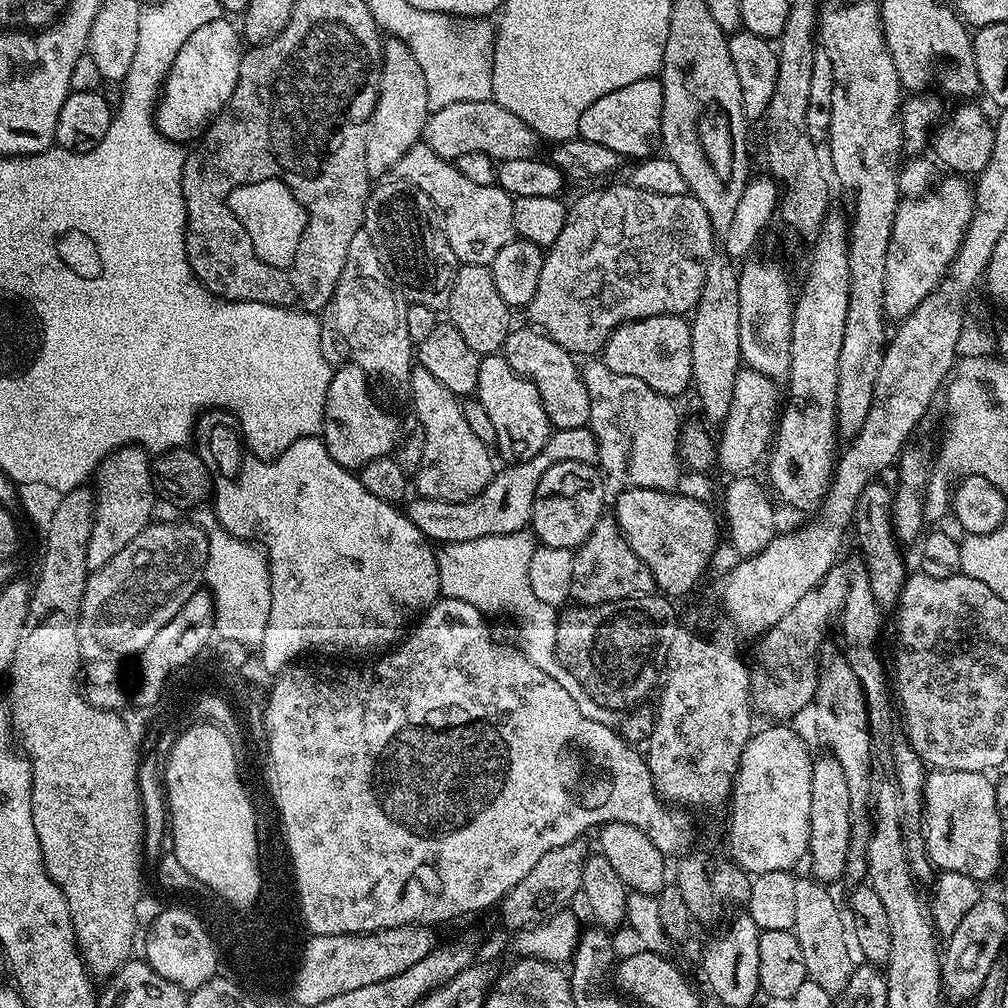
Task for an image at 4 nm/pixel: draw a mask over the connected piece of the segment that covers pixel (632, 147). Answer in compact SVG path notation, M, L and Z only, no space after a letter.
M649 78L630 82L630 86L622 86L610 94L602 94L602 98L590 102L590 106L582 110L578 136L586 142L598 142L598 146L607 146L622 158L628 159L629 156L629 161L639 162L657 151L661 122L662 86L659 79Z

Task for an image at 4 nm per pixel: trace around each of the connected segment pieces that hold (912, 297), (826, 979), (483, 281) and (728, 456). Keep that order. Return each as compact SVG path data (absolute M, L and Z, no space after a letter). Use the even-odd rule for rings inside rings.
M948 174L923 196L901 199L896 205L894 228L890 230L890 244L886 250L886 282L884 283L884 315L899 322L911 314L944 279L952 259L958 254L960 243L968 229L974 211L974 188L963 175Z
M801 875L794 882L794 926L792 933L802 946L802 955L806 961L808 979L818 982L822 990L839 994L843 992L846 982L854 967L853 949L850 947L850 936L846 931L846 920L840 917L840 908L831 896L829 889L811 875ZM849 948L849 949L848 949Z
M460 264L457 267L446 315L458 334L466 338L470 350L480 353L481 357L499 353L514 324L513 313L508 304L502 302L502 294L498 294L498 286L494 286L492 269L486 264Z
M743 367L735 376L735 384L733 386L733 398L731 408L727 415L727 419L721 425L720 431L722 434L718 442L718 460L721 466L728 474L746 474L752 470L767 453L771 438L772 438L772 408L774 406L774 386L773 379L766 377L758 371L751 368Z

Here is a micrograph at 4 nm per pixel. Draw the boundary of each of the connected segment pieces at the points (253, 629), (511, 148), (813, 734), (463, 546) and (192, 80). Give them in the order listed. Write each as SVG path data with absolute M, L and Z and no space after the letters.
M197 511L194 520L208 533L208 561L204 567L203 583L212 593L216 607L215 635L240 642L249 650L255 649L262 642L262 634L266 634L266 622L270 622L268 557L255 543L239 540L220 527L215 511L207 511Z
M495 99L484 101L454 102L453 105L445 106L442 110L431 113L422 133L423 143L429 144L436 154L443 160L456 161L462 154L486 154L493 162L501 162L506 159L532 158L540 151L541 137L518 114L510 114L510 110L496 103Z
M825 653L819 665L819 680L815 686L815 694L811 702L793 717L792 727L809 747L824 746L826 748L823 749L837 758L838 766L842 766L842 771L846 774L850 802L854 806L860 806L867 800L869 803L868 775L872 772L872 740L864 691L854 675L854 670L850 669L850 664L841 653Z
M527 531L514 534L494 534L486 538L474 538L470 542L443 545L436 554L440 596L450 600L470 602L470 606L474 606L485 614L501 612L504 616L513 616L516 619L516 628L520 631L518 647L527 660L534 662L534 666L538 666L538 670L544 671L549 678L554 678L554 682L562 685L566 689L568 697L578 705L578 710L582 710L582 714L586 718L590 718L594 722L602 722L608 728L616 728L618 724L617 709L607 708L594 702L594 698L590 698L590 694L586 694L582 682L578 682L578 678L574 678L574 674L570 674L570 670L566 670L566 666L562 666L562 662L558 658L556 653L557 605L542 602L542 598L538 598L538 594L534 594L534 590L530 590L530 558L537 546L537 541Z
M227 19L198 26L198 30L186 38L182 50L178 50L178 58L174 58L168 77L164 79L154 113L156 130L164 139L179 141L180 136L195 137L211 124L213 118L228 105L230 94L234 94L242 55L242 36L237 25L235 28Z

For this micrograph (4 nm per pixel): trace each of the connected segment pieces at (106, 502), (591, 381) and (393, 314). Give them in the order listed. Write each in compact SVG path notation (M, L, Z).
M139 446L117 448L96 465L94 480L95 476L96 513L92 518L90 542L86 546L86 562L92 570L106 566L106 562L110 562L118 550L130 546L141 530L153 523L152 507L158 504L156 487L152 484L150 456Z
M602 362L583 365L582 375L590 394L587 427L592 429L596 439L598 464L603 475L609 481L617 480L624 488L673 491L682 471L678 459L682 421L672 405L675 404L673 397L650 390L650 386L646 386L646 382L638 382L638 378L614 374L614 370Z
M366 231L354 234L350 250L346 250L346 266L342 266L331 306L337 314L337 328L345 340L348 360L373 377L385 376L400 386L407 385L414 367L414 345L410 330L406 330L409 303L384 273Z

